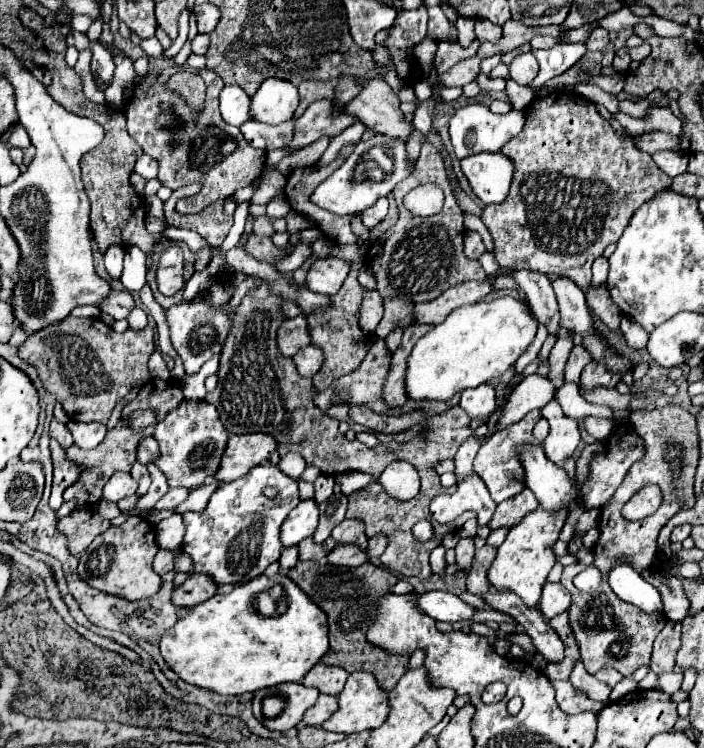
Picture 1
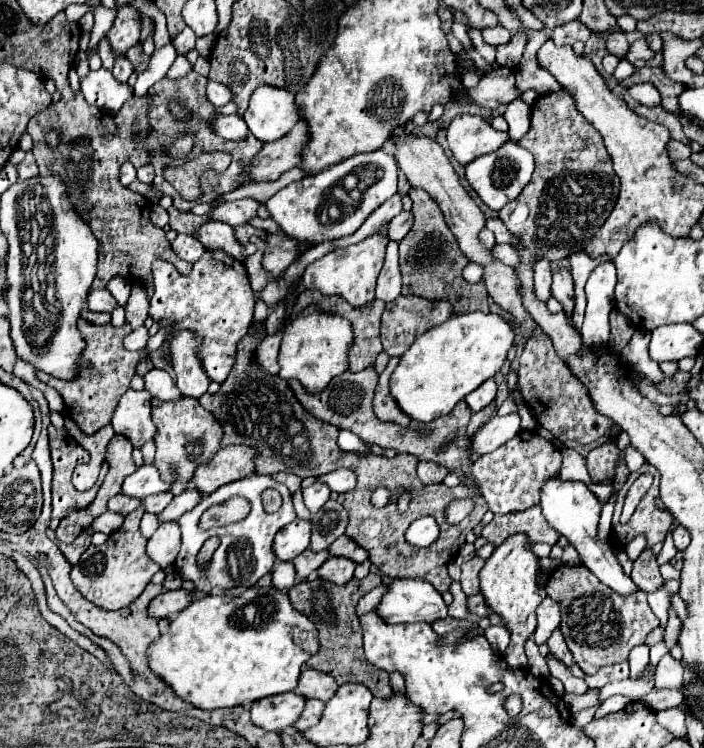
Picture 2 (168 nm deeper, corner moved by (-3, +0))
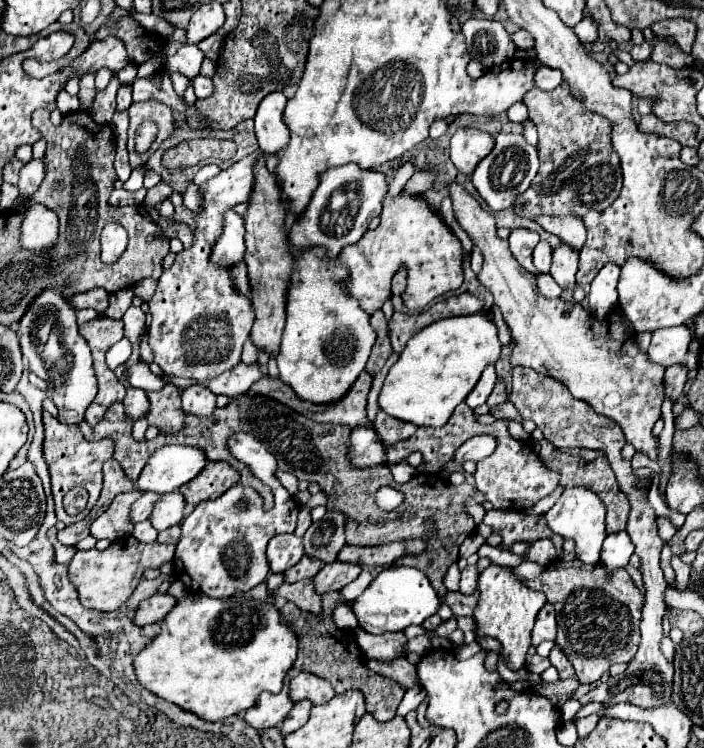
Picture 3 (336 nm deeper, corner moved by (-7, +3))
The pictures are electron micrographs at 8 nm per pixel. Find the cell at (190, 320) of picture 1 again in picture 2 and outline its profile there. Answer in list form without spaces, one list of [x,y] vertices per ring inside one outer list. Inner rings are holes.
[[[182,330],[172,338],[172,366],[176,372],[176,386],[182,396],[190,398],[200,398],[206,394],[210,384],[200,360],[196,358],[196,346],[198,342],[188,330]]]

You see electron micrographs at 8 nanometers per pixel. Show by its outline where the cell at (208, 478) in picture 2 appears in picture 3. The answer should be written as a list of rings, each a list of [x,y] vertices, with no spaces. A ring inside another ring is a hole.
[[[208,461],[206,467],[190,481],[180,487],[186,503],[198,505],[204,499],[220,497],[226,489],[240,481],[240,473],[232,469],[226,461]]]

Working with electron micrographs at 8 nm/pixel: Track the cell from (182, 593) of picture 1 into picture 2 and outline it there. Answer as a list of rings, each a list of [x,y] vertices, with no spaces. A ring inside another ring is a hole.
[[[180,588],[174,592],[162,592],[160,596],[156,596],[150,604],[148,604],[148,614],[152,614],[152,618],[172,618],[172,614],[178,614],[180,610],[184,610],[188,604],[192,602],[190,592]]]

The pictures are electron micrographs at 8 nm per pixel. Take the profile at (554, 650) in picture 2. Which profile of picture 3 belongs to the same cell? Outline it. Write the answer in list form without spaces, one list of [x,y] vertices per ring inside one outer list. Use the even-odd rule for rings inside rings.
[[[554,645],[554,649],[550,651],[550,663],[560,671],[560,679],[566,679],[566,677],[574,677],[574,667],[572,667],[572,663],[568,661],[568,657],[564,655],[564,651],[558,647],[558,645]]]

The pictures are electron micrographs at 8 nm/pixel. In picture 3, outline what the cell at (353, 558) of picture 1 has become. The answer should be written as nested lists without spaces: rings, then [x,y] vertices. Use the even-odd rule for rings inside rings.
[[[334,561],[334,563],[326,563],[318,575],[314,577],[314,587],[316,593],[326,593],[326,591],[336,591],[342,589],[344,585],[348,585],[350,581],[354,581],[360,575],[362,567],[356,563],[342,563],[342,561]]]

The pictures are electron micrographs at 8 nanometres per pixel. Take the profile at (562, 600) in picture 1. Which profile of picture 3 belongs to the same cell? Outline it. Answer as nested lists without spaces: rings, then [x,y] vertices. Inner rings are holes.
[[[546,603],[538,617],[536,617],[536,625],[532,629],[532,645],[538,647],[542,641],[554,641],[556,639],[556,611],[552,603]]]

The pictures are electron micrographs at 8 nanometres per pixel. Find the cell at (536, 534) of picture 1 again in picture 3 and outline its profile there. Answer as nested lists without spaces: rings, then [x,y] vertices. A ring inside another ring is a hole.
[[[494,563],[480,573],[478,591],[480,591],[480,599],[474,611],[474,619],[478,623],[478,635],[490,635],[500,639],[502,653],[510,669],[516,671],[524,667],[524,657],[532,643],[530,633],[534,627],[534,619],[540,607],[546,603],[546,595],[542,595],[542,591],[528,589],[524,581],[512,573],[510,567],[500,567]]]

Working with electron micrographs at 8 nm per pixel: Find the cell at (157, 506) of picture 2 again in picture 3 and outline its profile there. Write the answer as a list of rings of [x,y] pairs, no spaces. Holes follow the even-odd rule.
[[[144,493],[144,495],[134,503],[134,507],[132,507],[132,513],[130,513],[130,515],[132,515],[134,523],[140,523],[140,521],[148,519],[158,499],[160,499],[158,493]]]

